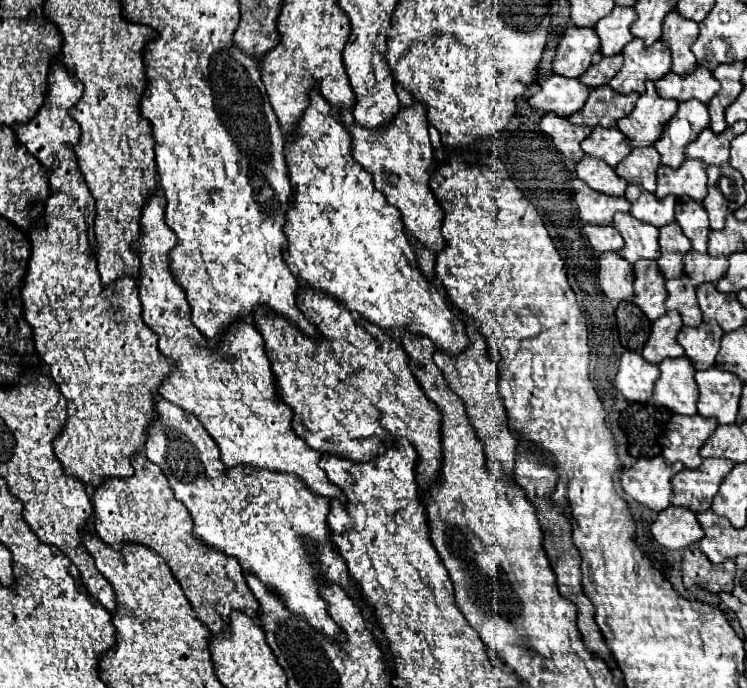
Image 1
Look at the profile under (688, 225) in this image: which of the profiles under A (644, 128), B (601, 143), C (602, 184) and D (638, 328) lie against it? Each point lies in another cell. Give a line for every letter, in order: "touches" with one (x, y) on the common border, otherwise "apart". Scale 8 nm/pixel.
A: apart
B: apart
C: apart
D: apart

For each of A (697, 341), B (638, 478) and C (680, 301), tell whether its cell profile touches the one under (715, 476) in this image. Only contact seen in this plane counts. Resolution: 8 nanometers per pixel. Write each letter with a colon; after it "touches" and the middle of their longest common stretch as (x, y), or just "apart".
A: apart
B: touches (671, 485)
C: apart

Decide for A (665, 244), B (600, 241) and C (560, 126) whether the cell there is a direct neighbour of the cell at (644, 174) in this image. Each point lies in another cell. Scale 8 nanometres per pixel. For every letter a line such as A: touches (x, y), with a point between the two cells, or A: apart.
A: apart
B: apart
C: apart

